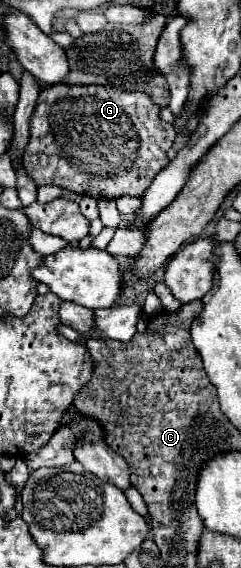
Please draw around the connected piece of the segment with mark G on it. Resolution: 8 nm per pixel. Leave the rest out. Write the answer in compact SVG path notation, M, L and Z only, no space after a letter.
M47 86L37 100L37 108L29 120L29 144L25 146L23 164L37 186L55 184L91 198L141 196L155 176L169 164L167 150L177 136L173 124L161 120L161 108L153 104L145 92L129 92L107 86Z

